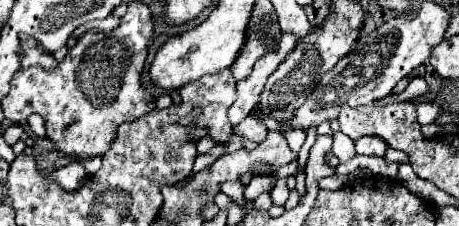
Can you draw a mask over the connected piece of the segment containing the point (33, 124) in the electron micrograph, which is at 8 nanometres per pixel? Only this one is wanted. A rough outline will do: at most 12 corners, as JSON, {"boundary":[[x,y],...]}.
{"boundary":[[39,114],[29,116],[31,136],[45,138],[45,124]]}

